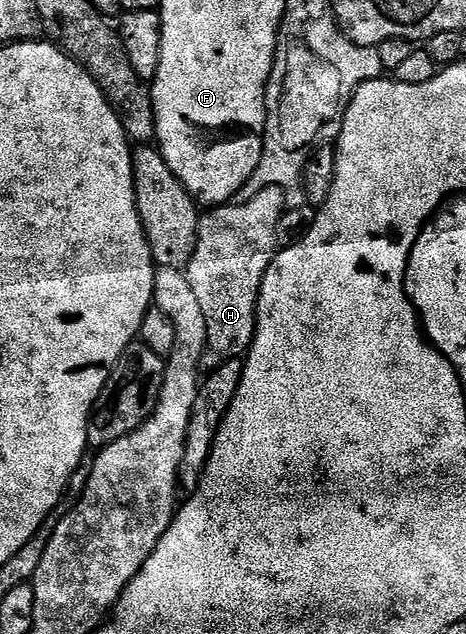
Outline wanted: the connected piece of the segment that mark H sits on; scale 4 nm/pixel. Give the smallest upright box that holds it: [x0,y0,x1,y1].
[183,184,286,369]

